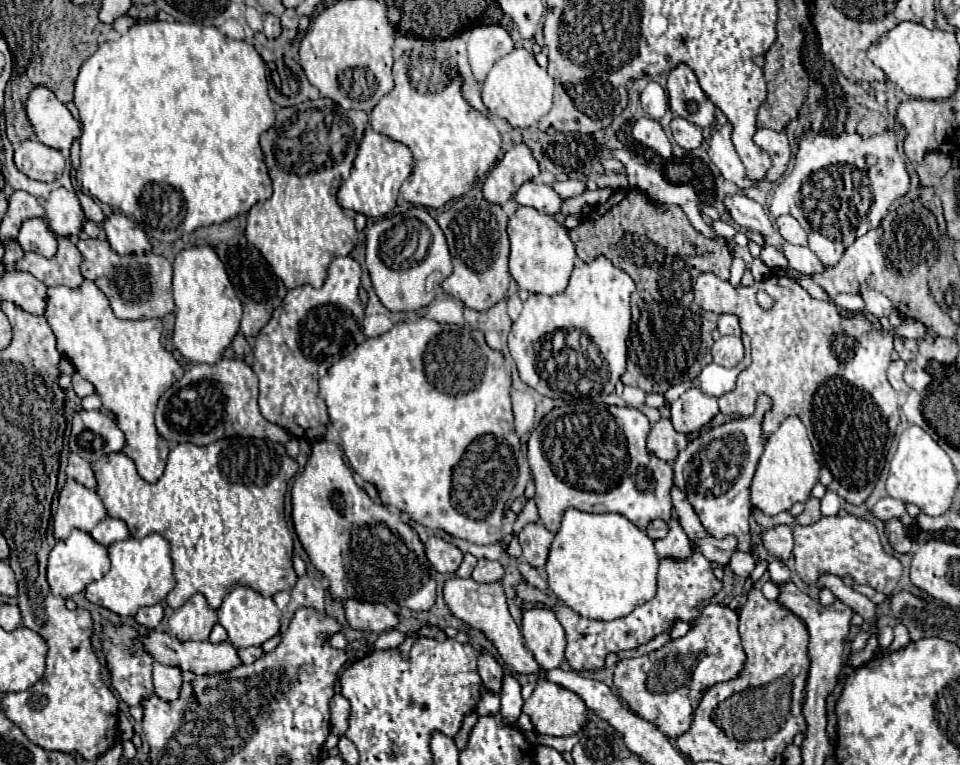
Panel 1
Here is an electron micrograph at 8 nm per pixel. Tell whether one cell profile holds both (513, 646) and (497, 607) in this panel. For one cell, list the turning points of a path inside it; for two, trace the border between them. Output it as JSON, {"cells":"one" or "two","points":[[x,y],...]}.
{"cells":"one","points":[[501,626]]}

